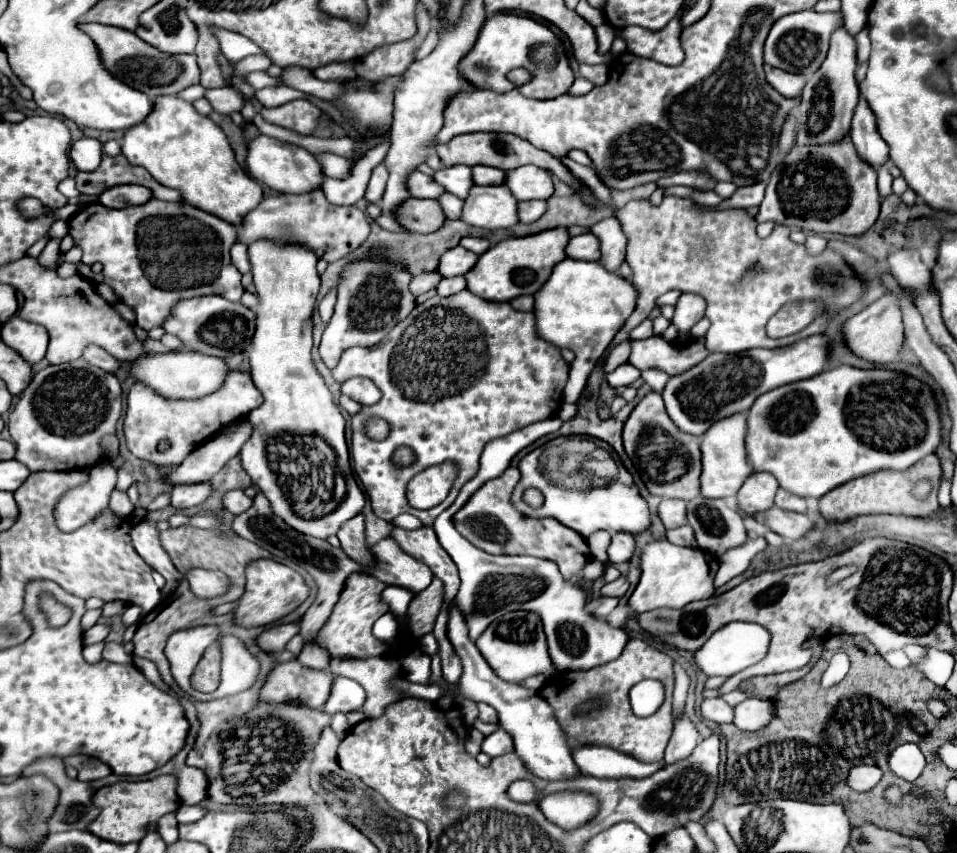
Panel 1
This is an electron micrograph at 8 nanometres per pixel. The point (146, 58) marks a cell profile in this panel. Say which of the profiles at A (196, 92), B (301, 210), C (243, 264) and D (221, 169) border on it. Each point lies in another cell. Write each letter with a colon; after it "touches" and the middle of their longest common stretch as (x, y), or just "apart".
A: touches (187, 87)
B: apart
C: apart
D: touches (165, 94)

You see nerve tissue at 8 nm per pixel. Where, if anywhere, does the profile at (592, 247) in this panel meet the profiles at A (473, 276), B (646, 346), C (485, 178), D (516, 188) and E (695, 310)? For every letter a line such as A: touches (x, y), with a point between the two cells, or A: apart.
A: touches (564, 247)
B: apart
C: apart
D: apart
E: apart

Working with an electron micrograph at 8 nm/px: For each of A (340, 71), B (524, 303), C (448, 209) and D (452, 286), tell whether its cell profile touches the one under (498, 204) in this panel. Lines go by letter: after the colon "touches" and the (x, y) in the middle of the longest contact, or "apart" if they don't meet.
A: apart
B: apart
C: touches (461, 209)
D: apart

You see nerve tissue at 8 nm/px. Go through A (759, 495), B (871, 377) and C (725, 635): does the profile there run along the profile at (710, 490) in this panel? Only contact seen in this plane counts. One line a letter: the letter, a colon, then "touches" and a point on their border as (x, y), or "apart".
A: touches (742, 485)
B: touches (744, 444)
C: apart

